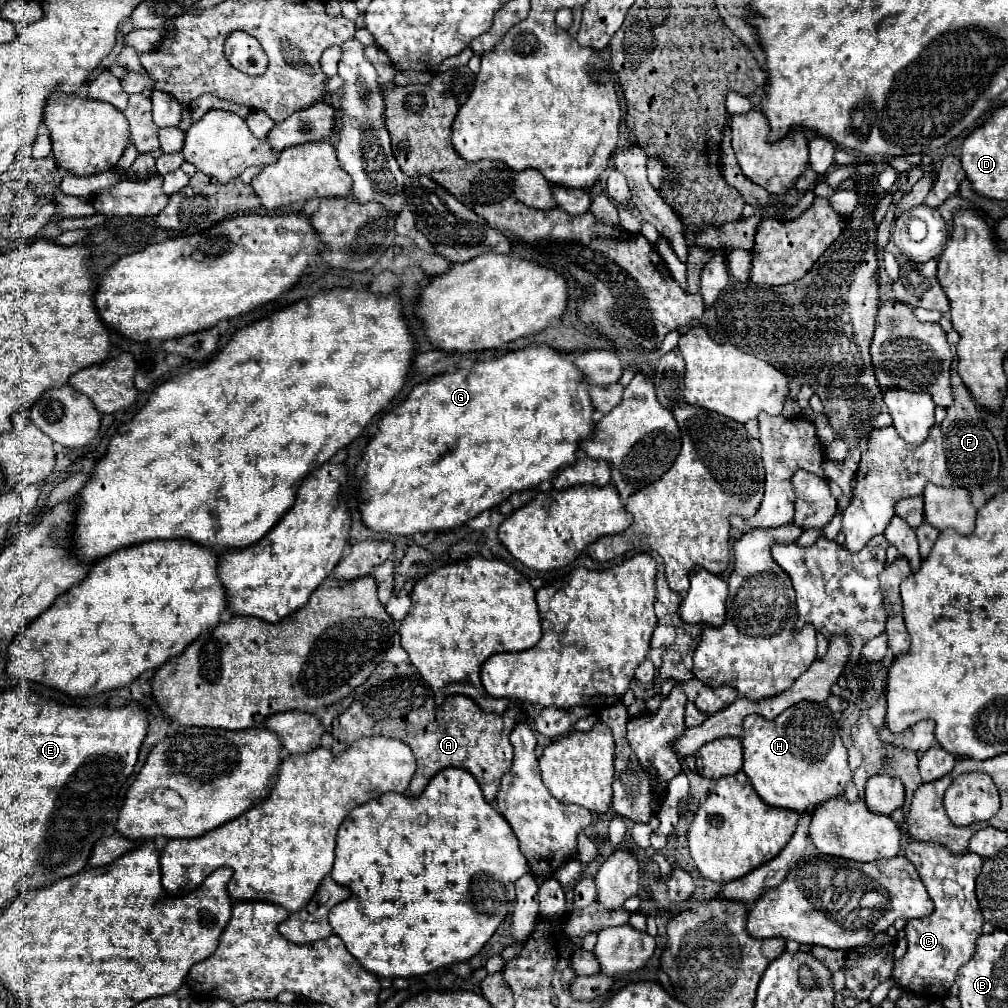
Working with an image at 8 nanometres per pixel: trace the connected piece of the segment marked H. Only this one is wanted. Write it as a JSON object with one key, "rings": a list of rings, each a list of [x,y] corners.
{"rings":[[[798,702],[796,706],[786,708],[774,720],[766,720],[758,714],[746,716],[742,746],[744,746],[744,768],[742,768],[744,774],[750,778],[758,796],[766,804],[776,808],[790,808],[798,812],[814,808],[834,796],[836,798],[842,796],[846,784],[852,778],[852,772],[848,768],[846,746],[840,740],[836,720],[826,702]]]}

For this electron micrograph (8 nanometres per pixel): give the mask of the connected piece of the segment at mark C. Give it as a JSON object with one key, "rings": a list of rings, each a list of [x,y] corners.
{"rings":[[[914,838],[908,840],[904,852],[906,858],[916,866],[936,908],[926,918],[908,920],[904,928],[908,950],[894,964],[894,980],[906,992],[914,992],[926,1000],[940,1000],[950,992],[958,968],[970,960],[974,954],[974,944],[982,934],[984,918],[974,894],[974,882],[980,874],[982,858],[970,854],[968,850],[964,854],[952,854],[938,842],[928,844]]]}

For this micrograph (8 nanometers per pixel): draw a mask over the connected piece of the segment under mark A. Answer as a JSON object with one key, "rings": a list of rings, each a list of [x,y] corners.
{"rings":[[[420,674],[394,676],[378,686],[372,686],[358,696],[352,706],[332,722],[332,752],[338,756],[360,736],[390,736],[406,742],[418,762],[418,770],[410,784],[410,794],[420,796],[428,782],[444,768],[458,766],[468,770],[480,784],[484,798],[492,802],[500,788],[500,778],[510,770],[512,744],[510,732],[516,728],[524,712],[522,704],[512,704],[502,714],[484,712],[468,696],[448,696],[442,706],[436,706],[430,686]]]}

